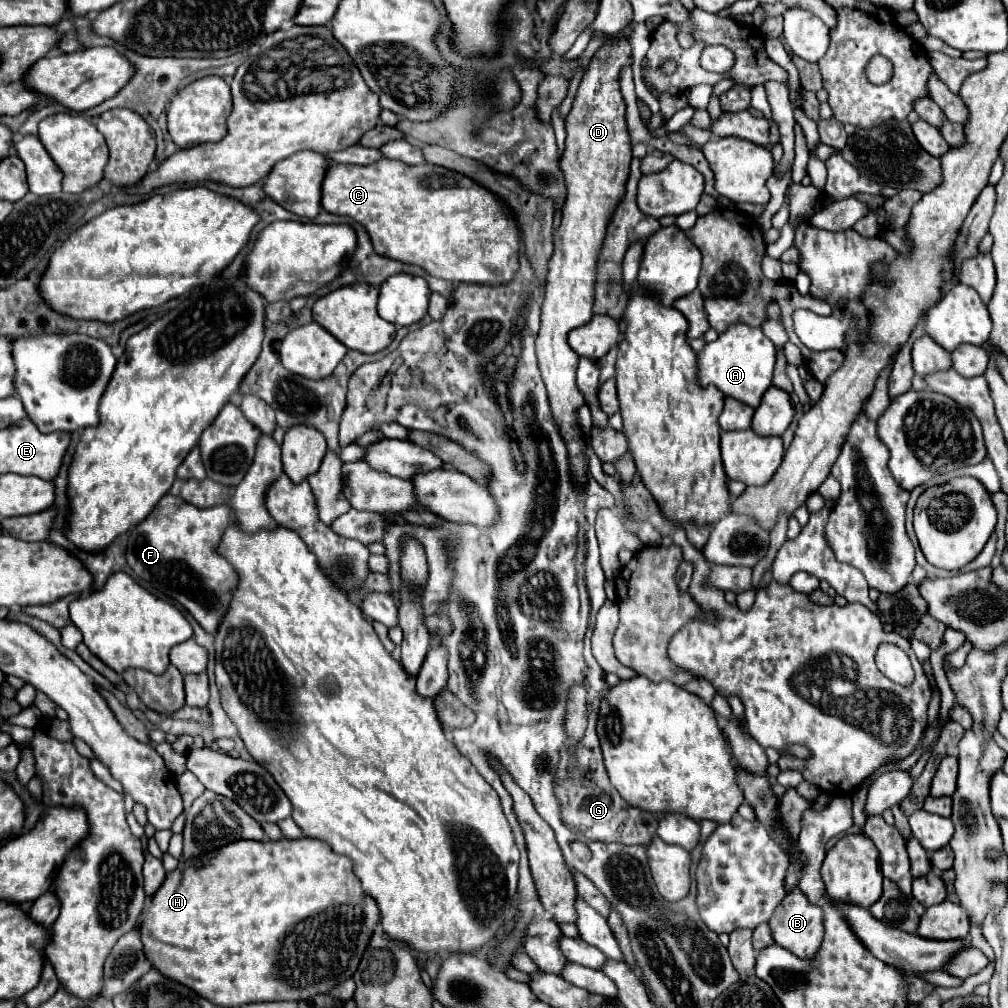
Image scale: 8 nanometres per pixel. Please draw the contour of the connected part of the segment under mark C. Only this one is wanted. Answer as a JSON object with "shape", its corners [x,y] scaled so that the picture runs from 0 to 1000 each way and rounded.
{"shape":[[[375,159],[365,165],[327,163],[319,181],[317,204],[335,214],[347,214],[357,220],[371,244],[371,250],[401,262],[421,266],[425,272],[448,280],[482,280],[500,282],[508,278],[514,266],[516,252],[516,228],[512,216],[502,210],[496,196],[478,187],[464,175],[442,169],[431,163],[405,165],[395,159]]]}

